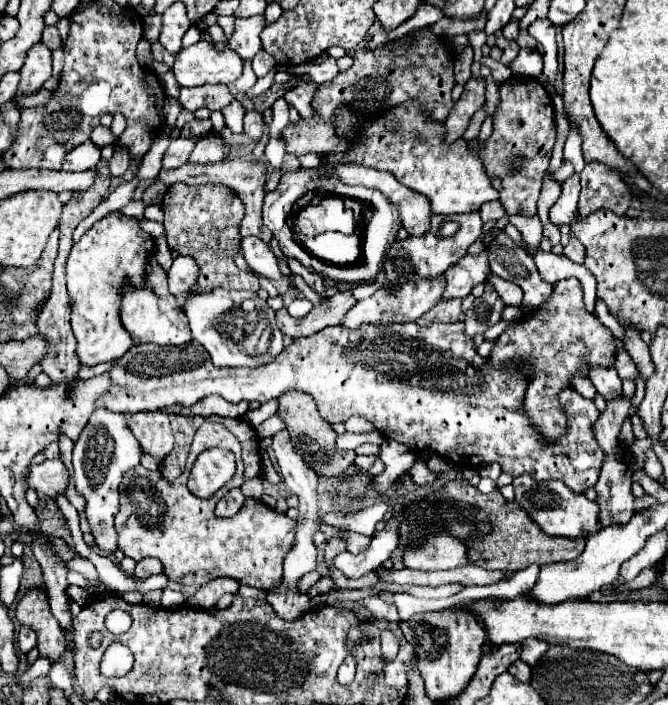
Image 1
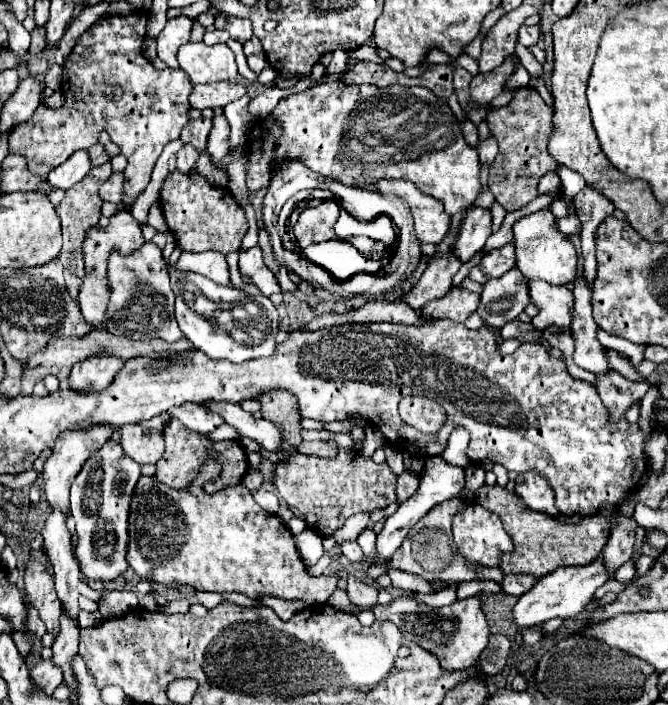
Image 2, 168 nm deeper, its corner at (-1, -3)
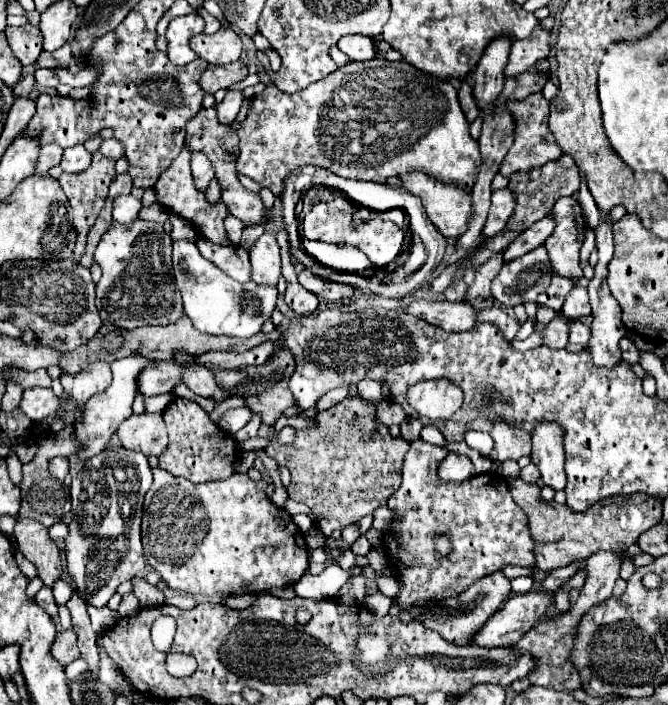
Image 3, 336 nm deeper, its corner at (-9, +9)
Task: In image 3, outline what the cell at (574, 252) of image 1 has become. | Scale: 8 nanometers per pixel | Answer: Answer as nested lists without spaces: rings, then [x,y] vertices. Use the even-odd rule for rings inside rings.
[[[574,322],[570,326],[570,342],[574,344],[580,344],[580,346],[586,346],[590,342],[590,328],[586,324],[580,324],[580,322]]]

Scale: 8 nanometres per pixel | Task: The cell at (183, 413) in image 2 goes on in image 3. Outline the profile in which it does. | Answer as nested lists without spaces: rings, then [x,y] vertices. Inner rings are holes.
[[[234,408],[234,410],[228,410],[222,414],[218,426],[228,434],[236,434],[240,428],[246,426],[250,416],[252,416],[252,412],[248,408]]]

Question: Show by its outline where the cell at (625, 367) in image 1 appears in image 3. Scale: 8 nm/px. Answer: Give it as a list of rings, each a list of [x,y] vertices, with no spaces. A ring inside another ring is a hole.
[[[570,196],[570,198],[560,198],[560,200],[554,202],[554,206],[552,206],[552,210],[548,212],[548,216],[552,216],[554,222],[556,222],[556,230],[546,238],[546,244],[544,244],[546,250],[548,250],[548,256],[550,256],[554,274],[576,282],[576,280],[583,276],[579,254],[585,235],[583,228],[577,227],[584,226],[586,222],[586,220],[584,220],[584,214],[582,214],[582,208],[580,208],[578,200],[572,198],[572,196]]]

